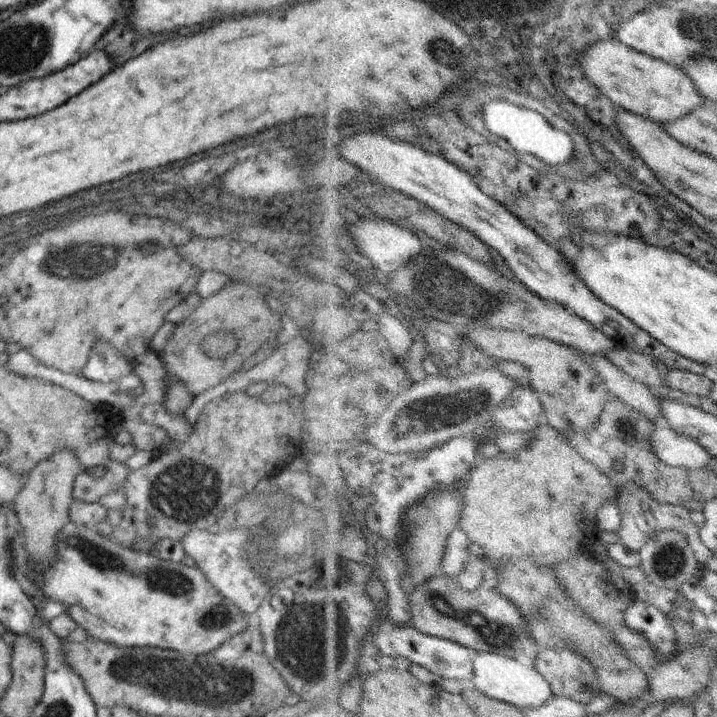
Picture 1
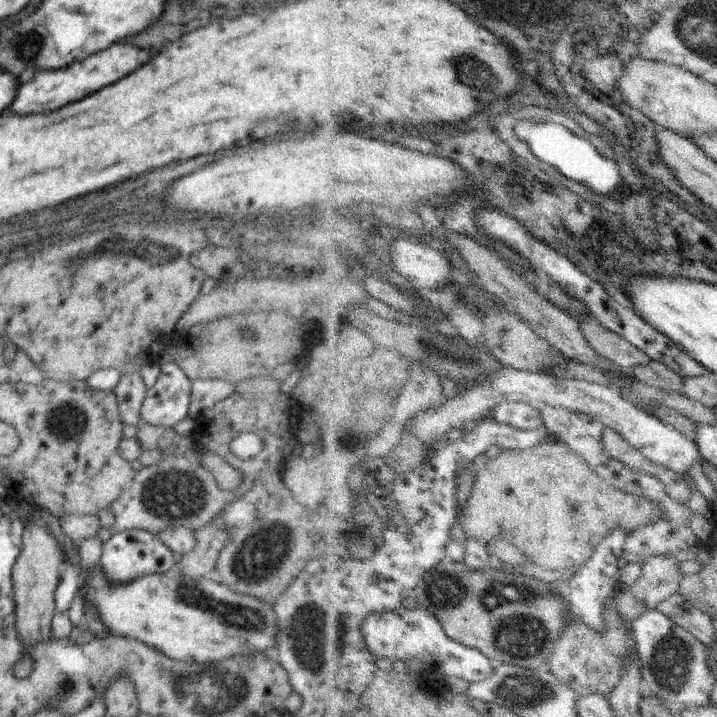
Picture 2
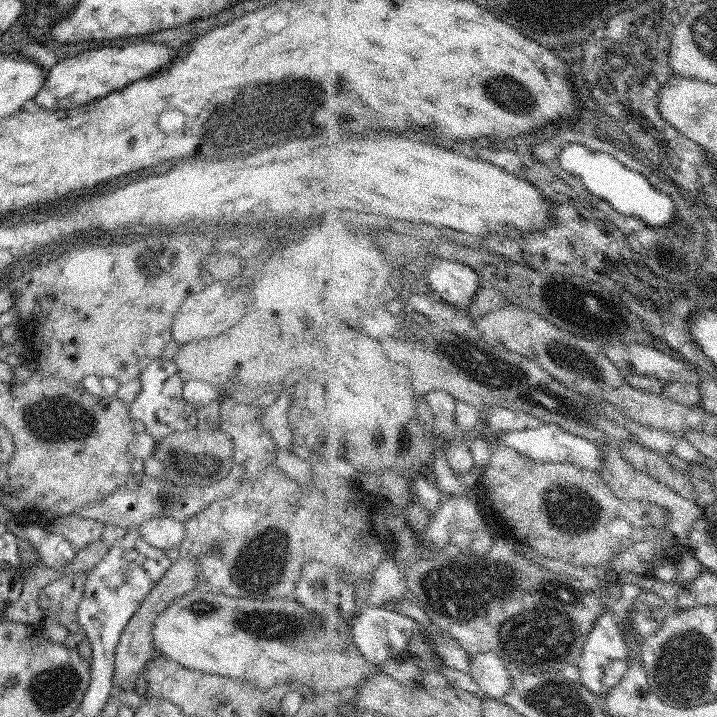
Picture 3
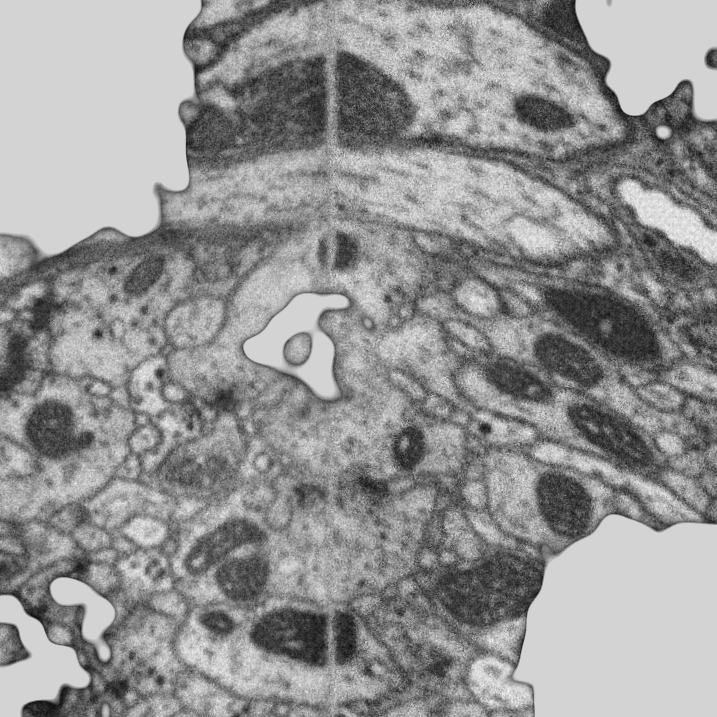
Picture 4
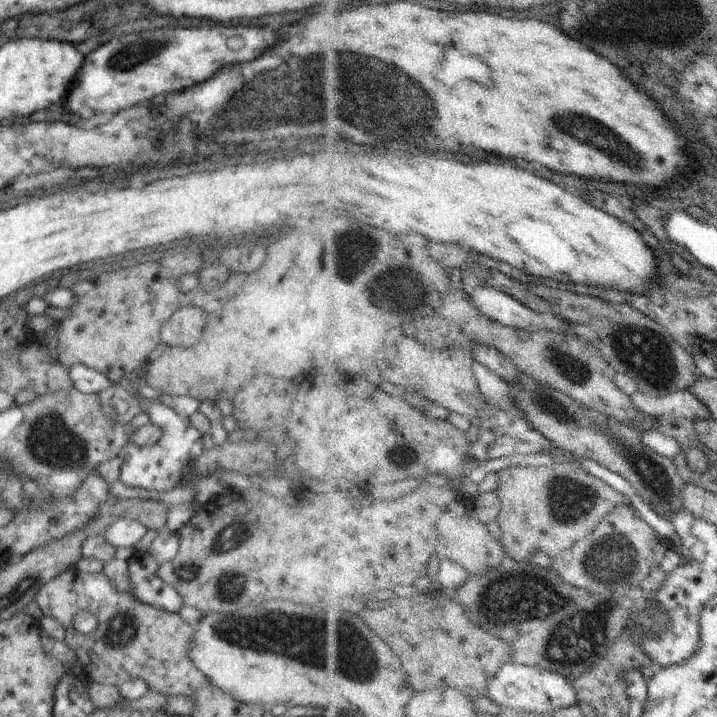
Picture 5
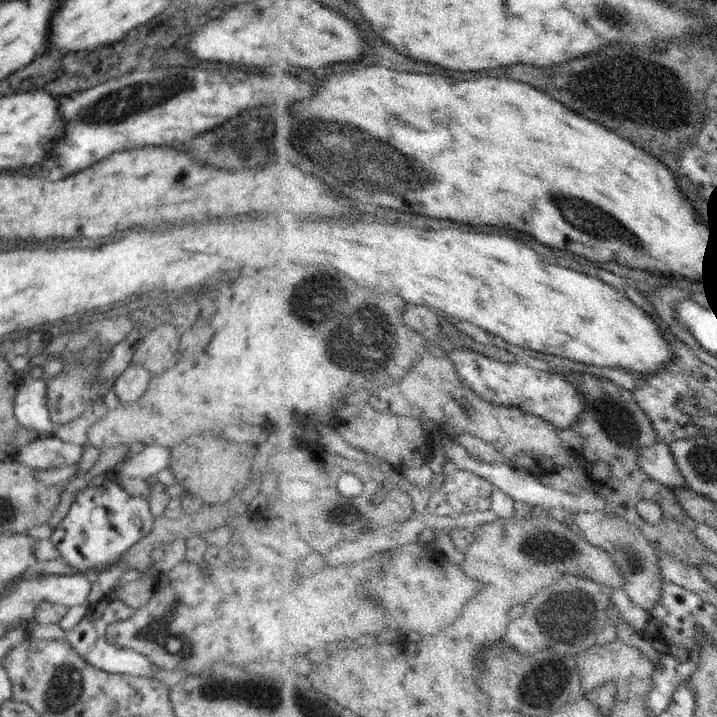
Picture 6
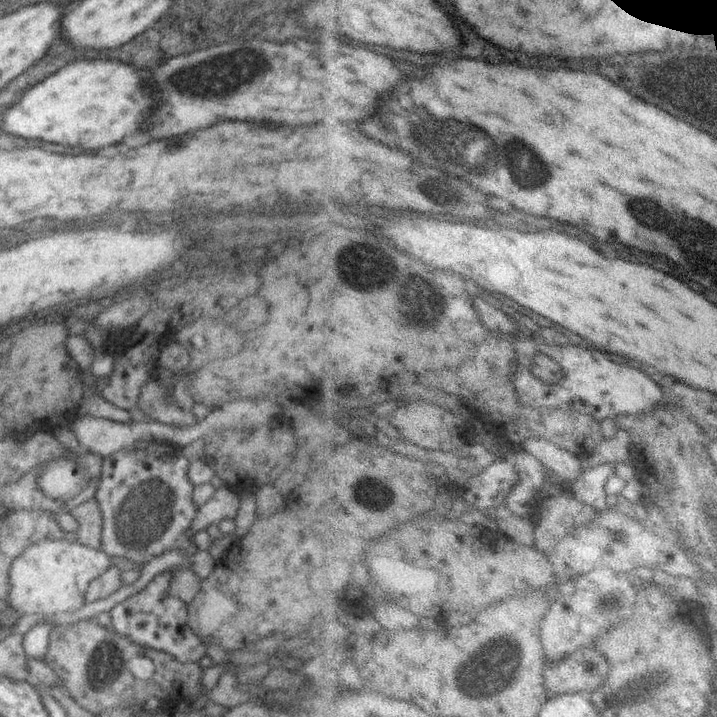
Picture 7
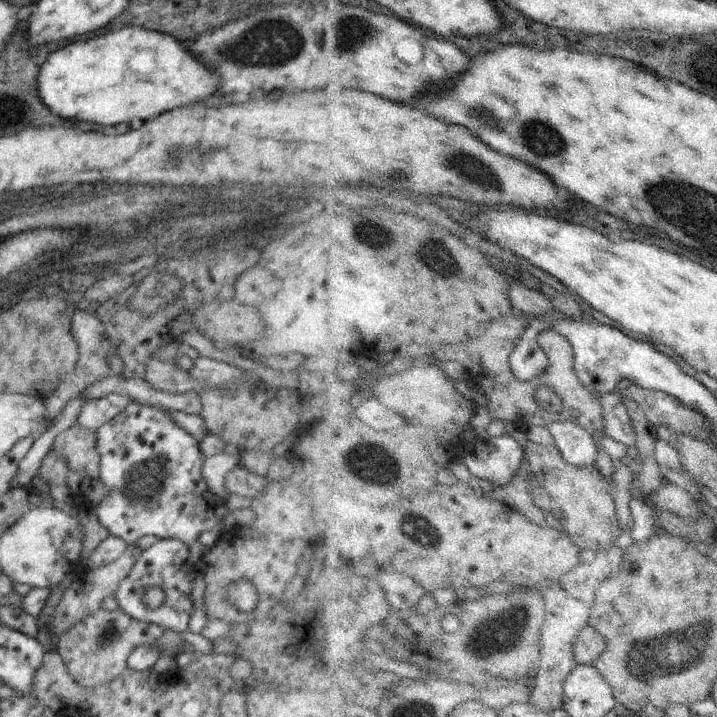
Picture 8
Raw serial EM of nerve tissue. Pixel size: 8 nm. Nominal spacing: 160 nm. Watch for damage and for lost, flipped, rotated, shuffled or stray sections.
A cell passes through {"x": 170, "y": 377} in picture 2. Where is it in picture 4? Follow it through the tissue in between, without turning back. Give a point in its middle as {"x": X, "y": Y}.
{"x": 179, "y": 423}

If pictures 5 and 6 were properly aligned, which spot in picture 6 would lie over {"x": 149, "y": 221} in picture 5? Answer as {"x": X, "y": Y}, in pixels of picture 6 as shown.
{"x": 102, "y": 276}

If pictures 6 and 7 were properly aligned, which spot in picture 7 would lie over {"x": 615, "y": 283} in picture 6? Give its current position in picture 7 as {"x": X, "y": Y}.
{"x": 660, "y": 263}

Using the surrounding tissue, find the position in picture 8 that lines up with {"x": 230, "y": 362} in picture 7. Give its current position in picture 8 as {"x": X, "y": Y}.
{"x": 232, "y": 331}

